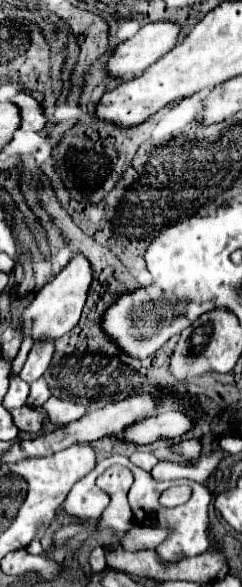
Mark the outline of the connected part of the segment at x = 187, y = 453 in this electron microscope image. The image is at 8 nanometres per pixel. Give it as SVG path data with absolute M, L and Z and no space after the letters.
M191 439L191 441L183 441L181 445L177 445L173 449L181 459L197 459L199 453L201 453L201 443L197 439Z

